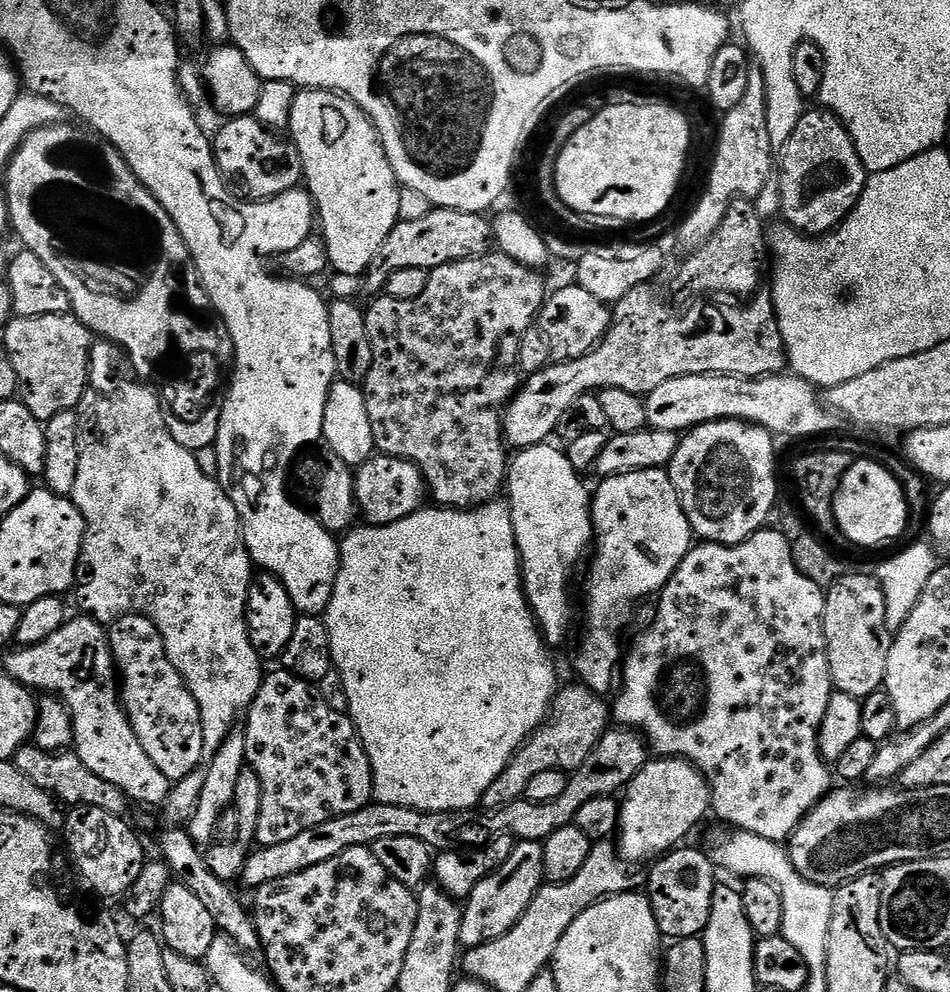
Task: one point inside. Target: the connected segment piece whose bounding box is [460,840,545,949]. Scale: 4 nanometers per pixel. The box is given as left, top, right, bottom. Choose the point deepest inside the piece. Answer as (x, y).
(494, 906)

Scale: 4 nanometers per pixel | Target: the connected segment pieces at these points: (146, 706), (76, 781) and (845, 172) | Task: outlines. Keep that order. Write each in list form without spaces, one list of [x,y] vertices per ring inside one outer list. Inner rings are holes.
[[[123,616],[110,625],[107,634],[124,712],[142,750],[146,750],[146,758],[150,758],[168,780],[186,778],[186,774],[201,767],[204,760],[202,714],[182,674],[174,670],[158,626],[145,616]]]
[[[29,742],[16,751],[14,763],[18,766],[18,770],[22,770],[22,774],[26,774],[26,778],[30,778],[30,782],[38,782],[38,786],[52,793],[61,805],[78,808],[90,806],[98,810],[106,810],[106,814],[115,816],[124,816],[127,808],[130,807],[130,801],[124,792],[118,790],[114,782],[106,782],[106,778],[98,778],[94,770],[86,770],[82,758],[78,758],[75,751],[47,752],[33,742]]]
[[[809,107],[798,122],[798,126],[794,126],[794,134],[778,160],[778,179],[782,198],[780,210],[783,219],[789,228],[813,238],[832,232],[852,213],[858,198],[862,198],[870,175],[864,168],[862,158],[858,158],[856,143],[850,138],[843,122],[827,108],[815,107]]]

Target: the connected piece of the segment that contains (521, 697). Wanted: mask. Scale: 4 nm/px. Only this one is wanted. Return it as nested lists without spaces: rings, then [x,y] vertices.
[[[497,498],[481,508],[425,506],[398,522],[360,527],[353,527],[339,541],[340,569],[334,582],[334,594],[322,619],[330,634],[335,675],[340,675],[344,683],[344,696],[348,699],[346,711],[372,763],[375,803],[406,806],[423,812],[467,812],[475,809],[494,778],[506,770],[512,755],[547,720],[558,691],[556,664],[548,653],[549,645],[524,593],[524,575],[520,572],[520,551],[516,545],[512,512],[503,499]]]

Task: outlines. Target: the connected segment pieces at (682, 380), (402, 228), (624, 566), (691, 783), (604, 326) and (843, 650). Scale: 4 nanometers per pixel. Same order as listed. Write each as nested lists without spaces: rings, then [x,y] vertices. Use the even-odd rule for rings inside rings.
[[[690,374],[670,378],[648,393],[644,405],[649,428],[670,430],[677,434],[687,433],[700,424],[715,420],[743,420],[746,424],[756,424],[767,432],[780,436],[820,436],[835,426],[837,417],[826,407],[815,384],[795,374],[778,376],[731,376],[730,374]]]
[[[433,207],[426,218],[417,218],[415,222],[400,220],[394,230],[390,230],[386,242],[382,242],[382,250],[378,250],[374,262],[362,277],[363,291],[383,293],[390,282],[390,274],[397,270],[410,270],[410,266],[431,270],[471,256],[485,256],[493,244],[492,226],[487,215]]]
[[[665,469],[618,474],[601,479],[599,483],[591,497],[594,551],[588,577],[584,580],[584,637],[580,640],[580,653],[576,656],[576,672],[580,675],[577,676],[579,683],[585,684],[594,694],[608,698],[617,691],[622,676],[620,631],[627,626],[632,607],[647,596],[655,597],[664,589],[666,582],[670,582],[682,558],[686,558],[688,551],[694,547],[694,533]]]
[[[652,758],[631,782],[622,796],[618,851],[622,859],[635,866],[643,860],[655,861],[677,847],[712,807],[712,791],[704,775],[687,760]]]
[[[569,282],[565,288],[549,295],[540,308],[538,326],[546,334],[550,342],[553,361],[577,360],[587,352],[591,352],[607,334],[612,325],[613,309],[603,304],[590,290],[582,290],[582,286]]]
[[[845,574],[827,589],[824,598],[824,637],[835,691],[850,694],[855,700],[863,702],[870,694],[883,689],[893,633],[886,626],[886,598],[875,575]]]

